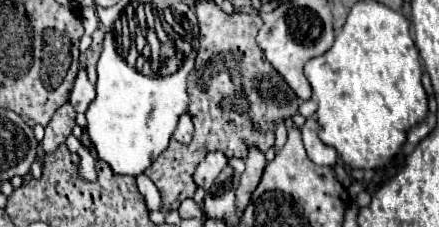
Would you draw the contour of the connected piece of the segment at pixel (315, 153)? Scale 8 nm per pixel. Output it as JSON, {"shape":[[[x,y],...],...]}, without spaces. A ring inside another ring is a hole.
{"shape":[[[307,119],[305,125],[301,127],[303,145],[307,149],[307,155],[317,165],[333,167],[335,161],[337,161],[337,151],[333,147],[327,147],[325,143],[321,143],[321,139],[317,137],[317,129],[319,129],[319,125],[317,125],[315,119]]]}

